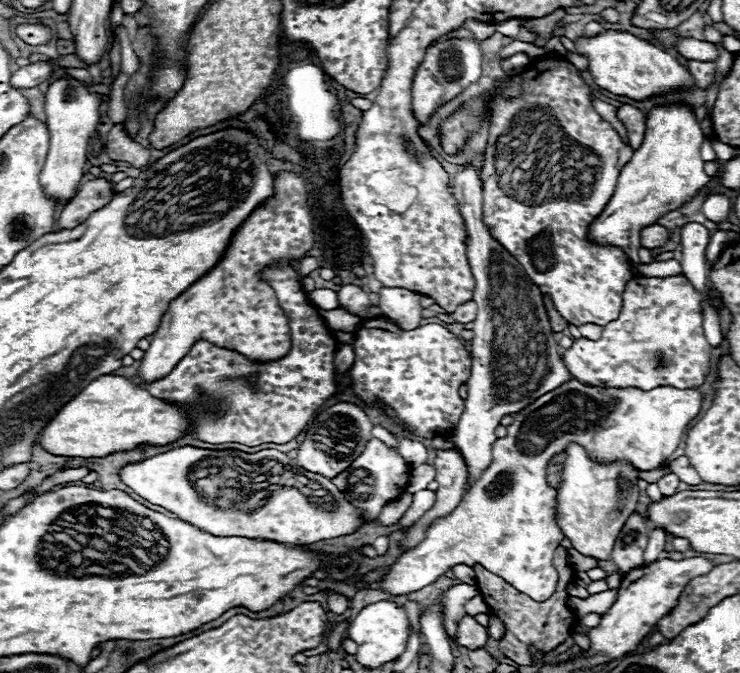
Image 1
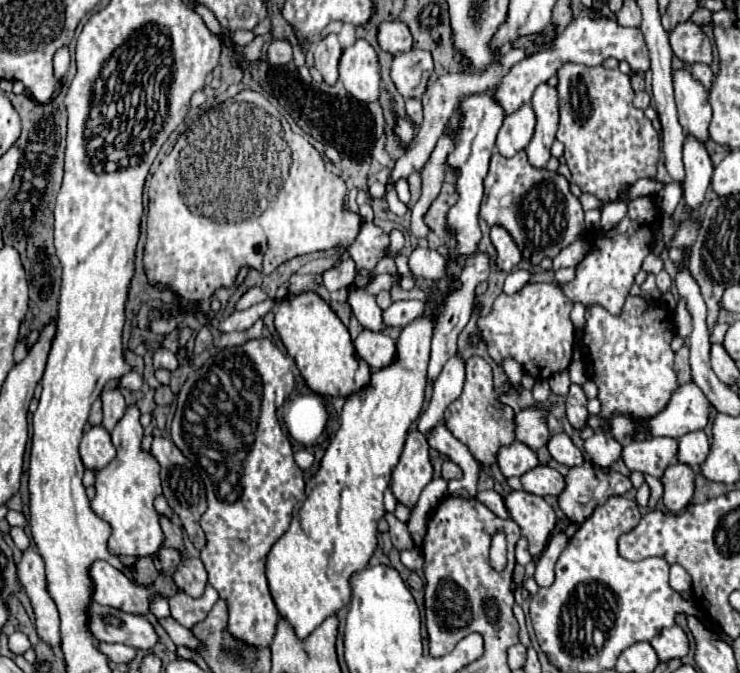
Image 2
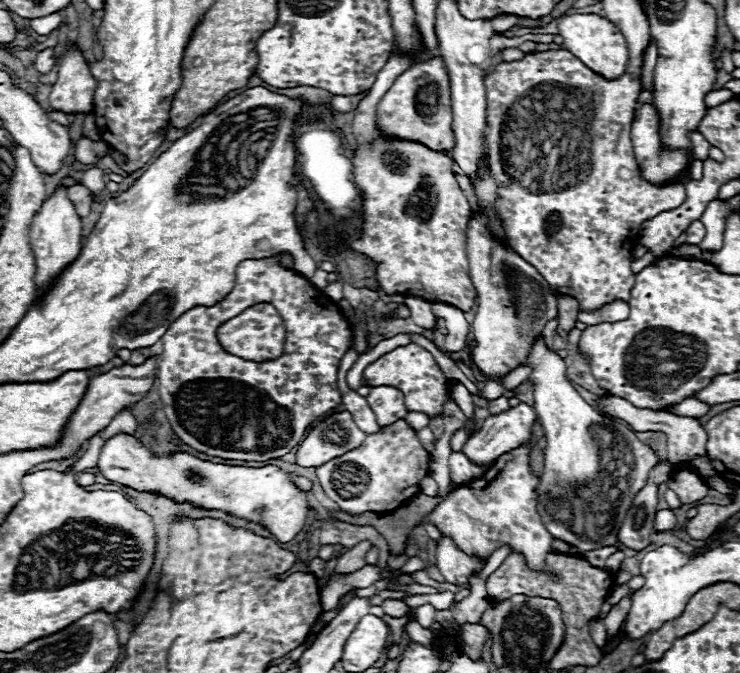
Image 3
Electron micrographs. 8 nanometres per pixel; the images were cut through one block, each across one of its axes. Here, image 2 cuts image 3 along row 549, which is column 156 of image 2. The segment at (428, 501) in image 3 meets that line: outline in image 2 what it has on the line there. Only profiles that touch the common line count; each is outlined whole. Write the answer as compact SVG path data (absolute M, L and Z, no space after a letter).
M160 386L160 388L156 390L156 396L154 396L154 400L156 400L156 404L158 404L158 406L168 406L168 404L172 404L174 400L174 394L169 386Z

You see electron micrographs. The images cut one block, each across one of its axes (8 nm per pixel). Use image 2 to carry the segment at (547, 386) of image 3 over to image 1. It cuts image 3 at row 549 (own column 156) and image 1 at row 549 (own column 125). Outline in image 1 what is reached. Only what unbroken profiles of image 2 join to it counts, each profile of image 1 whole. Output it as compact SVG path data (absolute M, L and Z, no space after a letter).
M570 444L566 456L568 458L562 468L562 486L558 488L556 522L562 534L572 542L574 550L594 560L610 560L612 546L624 522L636 512L638 470L624 462L612 462L608 466L594 464L578 444Z

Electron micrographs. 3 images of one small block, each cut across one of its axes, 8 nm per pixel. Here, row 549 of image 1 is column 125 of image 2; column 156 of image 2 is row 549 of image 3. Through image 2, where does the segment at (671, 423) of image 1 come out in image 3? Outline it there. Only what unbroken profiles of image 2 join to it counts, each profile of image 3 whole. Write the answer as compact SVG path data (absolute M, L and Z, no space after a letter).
M538 422L534 424L532 434L534 436L526 446L502 454L494 462L494 466L484 472L482 478L454 490L432 514L424 518L424 522L436 524L438 530L442 534L448 534L466 554L478 554L482 558L488 558L496 548L508 544L514 552L522 552L526 556L530 568L544 570L544 556L552 552L550 542L554 536L544 528L536 512L538 478L532 476L528 468L530 446L544 436Z

